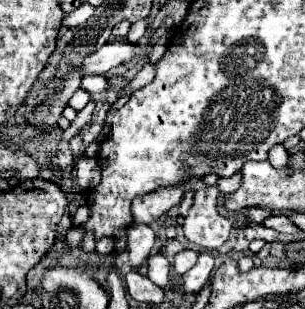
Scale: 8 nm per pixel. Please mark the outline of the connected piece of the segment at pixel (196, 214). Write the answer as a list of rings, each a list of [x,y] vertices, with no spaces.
[[[187,179],[187,187],[193,189],[193,205],[185,217],[183,231],[191,243],[205,249],[219,249],[231,235],[233,229],[247,229],[247,221],[233,221],[219,213],[217,197],[221,195],[217,187],[209,187],[203,179]]]

